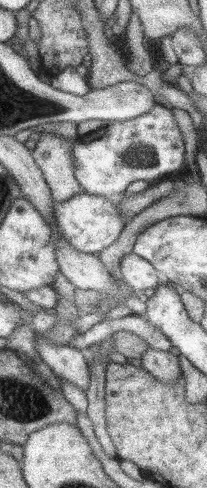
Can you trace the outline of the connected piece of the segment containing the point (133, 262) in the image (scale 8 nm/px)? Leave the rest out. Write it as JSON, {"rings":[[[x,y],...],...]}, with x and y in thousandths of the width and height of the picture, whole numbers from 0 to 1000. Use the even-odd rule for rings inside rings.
{"rings":[[[647,516],[604,523],[585,535],[589,572],[652,598],[700,592],[754,592],[778,574],[749,547]]]}

